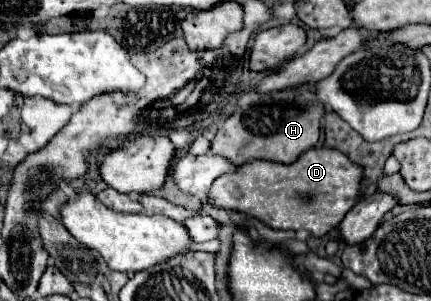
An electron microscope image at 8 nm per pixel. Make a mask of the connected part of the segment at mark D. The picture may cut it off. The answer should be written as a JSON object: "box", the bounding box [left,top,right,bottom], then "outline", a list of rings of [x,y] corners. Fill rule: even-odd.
{"box":[212,148,362,236],"outline":[[[312,148],[294,164],[276,164],[253,160],[234,172],[222,174],[212,184],[212,204],[224,210],[244,212],[266,222],[270,228],[308,230],[324,236],[334,230],[346,212],[362,196],[362,166],[354,164],[346,154],[330,148]]]}

